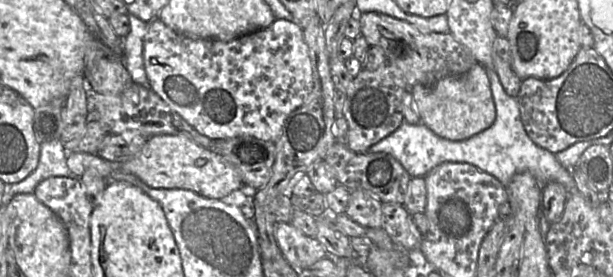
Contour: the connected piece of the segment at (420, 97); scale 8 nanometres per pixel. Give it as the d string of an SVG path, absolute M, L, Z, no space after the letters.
M479 63L463 75L445 77L433 86L416 84L410 91L420 121L439 137L462 141L486 130L495 121L490 81L485 68Z

